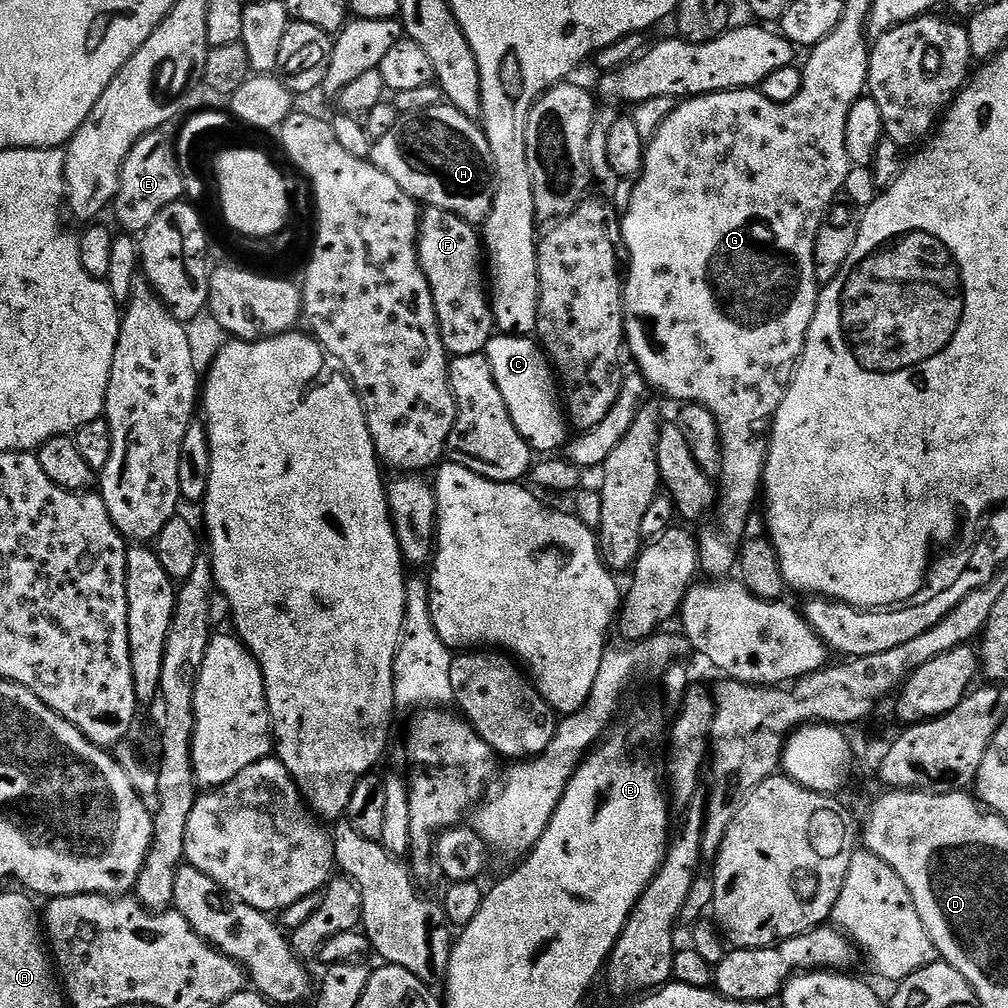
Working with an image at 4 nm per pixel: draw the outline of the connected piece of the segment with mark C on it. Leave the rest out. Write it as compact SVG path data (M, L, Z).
M496 334L487 344L484 355L494 370L495 381L510 410L514 426L533 451L552 454L559 447L561 449L569 439L570 426L562 409L558 378L543 347L533 337Z

